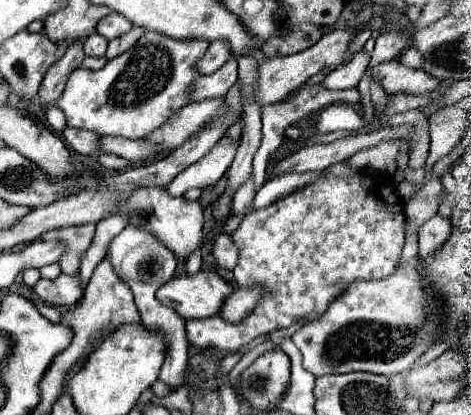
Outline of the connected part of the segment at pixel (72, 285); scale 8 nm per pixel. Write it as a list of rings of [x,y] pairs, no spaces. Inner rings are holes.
[[[59,275],[57,279],[41,279],[35,285],[35,293],[39,295],[41,301],[49,305],[65,305],[65,307],[75,307],[81,297],[83,297],[83,287],[81,287],[81,277],[79,275]]]

